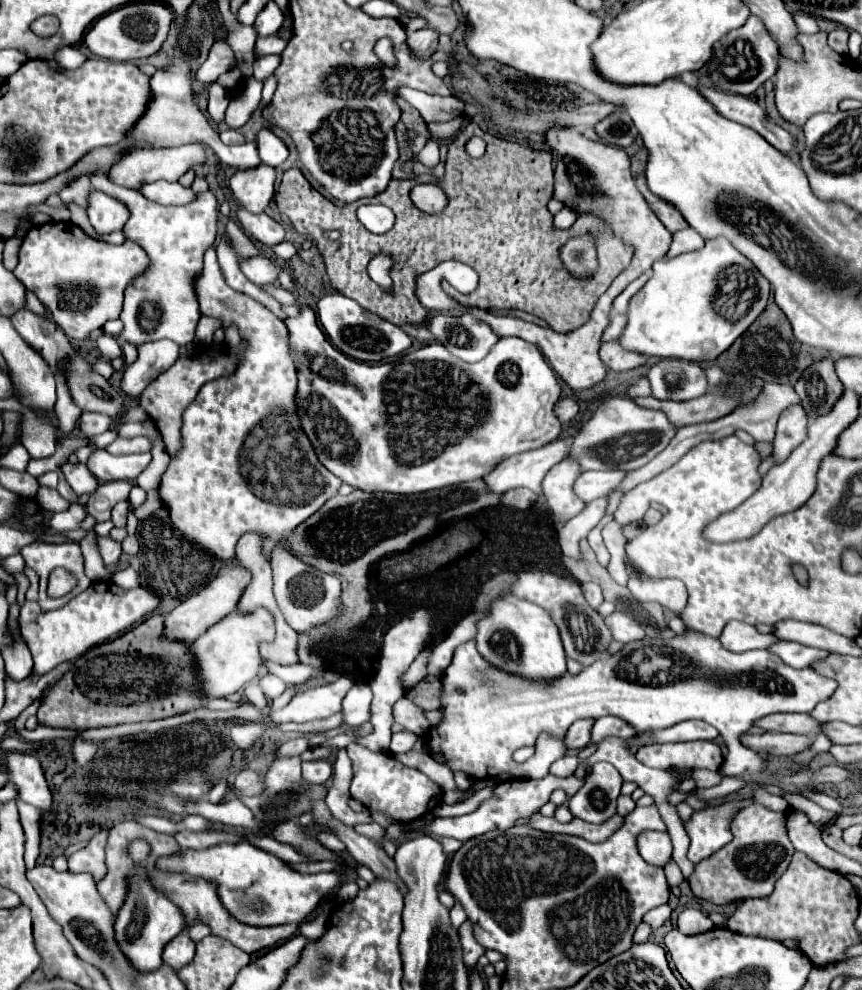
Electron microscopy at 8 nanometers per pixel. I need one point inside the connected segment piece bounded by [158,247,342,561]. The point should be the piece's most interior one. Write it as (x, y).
(245, 466)

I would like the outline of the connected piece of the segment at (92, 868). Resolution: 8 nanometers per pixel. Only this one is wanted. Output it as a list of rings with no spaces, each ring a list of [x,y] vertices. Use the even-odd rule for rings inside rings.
[[[106,831],[94,835],[90,843],[76,851],[70,857],[70,871],[72,873],[84,873],[88,871],[96,883],[100,883],[106,875],[106,863],[104,863],[104,845],[106,845]]]

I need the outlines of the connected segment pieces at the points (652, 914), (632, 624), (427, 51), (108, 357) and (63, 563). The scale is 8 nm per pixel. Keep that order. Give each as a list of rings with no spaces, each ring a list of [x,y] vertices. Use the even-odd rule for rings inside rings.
[[[660,905],[660,907],[652,909],[652,911],[648,911],[648,913],[644,915],[644,921],[656,929],[656,927],[664,925],[664,921],[670,917],[670,913],[672,913],[670,905]]]
[[[614,611],[612,615],[604,619],[604,623],[610,629],[612,639],[618,643],[630,643],[630,641],[638,641],[644,637],[644,629],[626,613]]]
[[[420,29],[420,31],[408,33],[406,43],[412,49],[412,55],[416,59],[424,61],[424,57],[430,57],[438,47],[438,33],[432,29]]]
[[[102,333],[102,337],[98,337],[98,339],[96,339],[96,345],[98,345],[98,349],[100,349],[100,353],[102,353],[104,361],[108,361],[108,363],[112,363],[114,359],[122,357],[122,349],[120,349],[120,345],[118,345],[116,337],[112,337],[112,335]]]
[[[30,543],[30,545],[26,545],[24,549],[22,549],[22,555],[24,555],[24,561],[26,561],[26,565],[28,567],[32,567],[38,575],[40,575],[40,609],[42,611],[52,611],[52,609],[60,609],[60,607],[64,607],[70,599],[72,599],[72,593],[84,593],[88,587],[90,587],[90,579],[86,577],[86,573],[84,573],[84,557],[82,557],[82,551],[80,551],[80,545],[78,543],[62,543],[62,545],[46,545],[46,543]],[[56,567],[64,567],[64,569],[68,569],[68,571],[72,571],[76,577],[78,577],[78,587],[72,591],[72,593],[68,593],[66,597],[60,597],[60,599],[50,599],[48,595],[46,595],[46,585],[48,585],[48,575],[50,575],[50,571],[52,569],[56,569]]]

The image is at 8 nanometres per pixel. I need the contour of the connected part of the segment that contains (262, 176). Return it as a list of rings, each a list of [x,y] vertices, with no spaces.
[[[258,165],[250,171],[236,171],[230,177],[232,195],[250,213],[264,213],[274,197],[276,173],[268,165]]]

